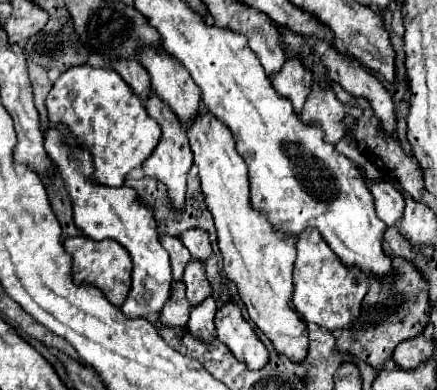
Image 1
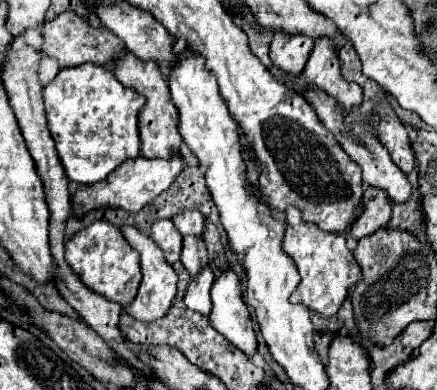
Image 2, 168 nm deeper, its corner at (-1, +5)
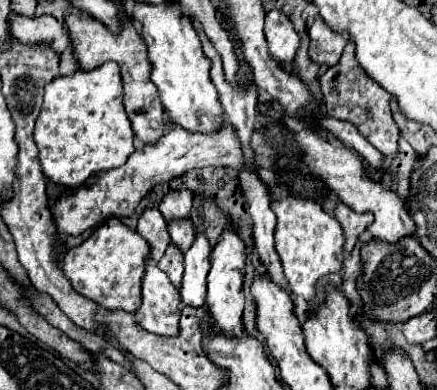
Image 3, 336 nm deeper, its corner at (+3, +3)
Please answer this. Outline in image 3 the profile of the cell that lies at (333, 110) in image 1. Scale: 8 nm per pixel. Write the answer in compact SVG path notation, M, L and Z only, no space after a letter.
M315 18L313 26L309 28L309 58L315 64L327 64L333 66L339 62L343 46L349 42L347 34L335 34L325 22L323 18Z

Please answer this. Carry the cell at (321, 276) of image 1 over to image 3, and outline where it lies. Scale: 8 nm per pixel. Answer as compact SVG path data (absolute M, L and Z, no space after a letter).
M289 196L279 202L273 202L271 208L277 216L275 248L281 258L285 278L289 282L289 290L291 294L303 296L305 300L315 300L317 282L327 274L339 272L343 266L345 238L341 226L315 200L301 200Z

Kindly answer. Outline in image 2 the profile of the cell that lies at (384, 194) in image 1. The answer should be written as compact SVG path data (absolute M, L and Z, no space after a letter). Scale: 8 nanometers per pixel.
M369 186L363 192L363 210L361 214L355 218L355 222L349 228L351 238L361 240L369 234L373 234L375 230L383 228L391 218L391 204L389 198L383 190Z

